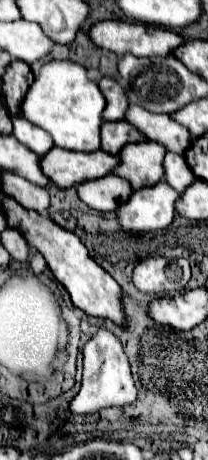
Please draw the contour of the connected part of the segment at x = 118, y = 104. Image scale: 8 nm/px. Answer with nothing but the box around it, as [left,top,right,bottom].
[98,78,128,122]

